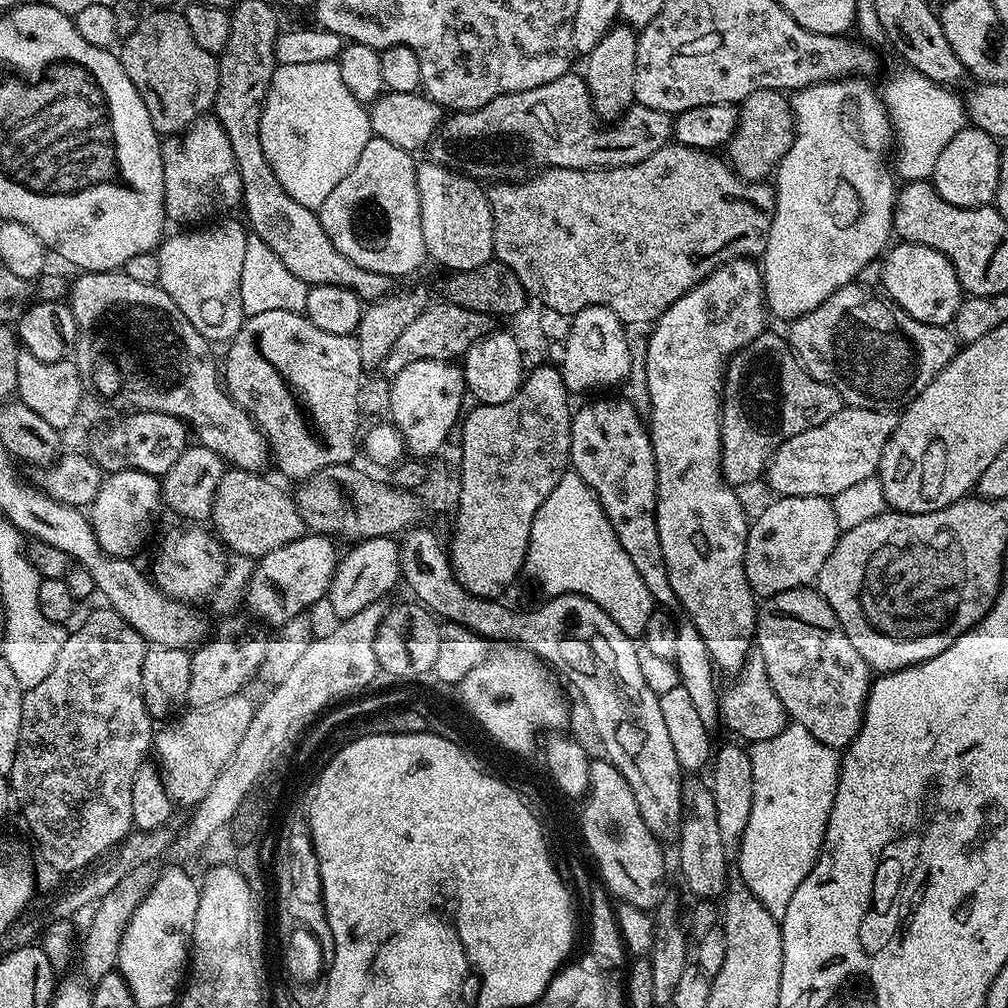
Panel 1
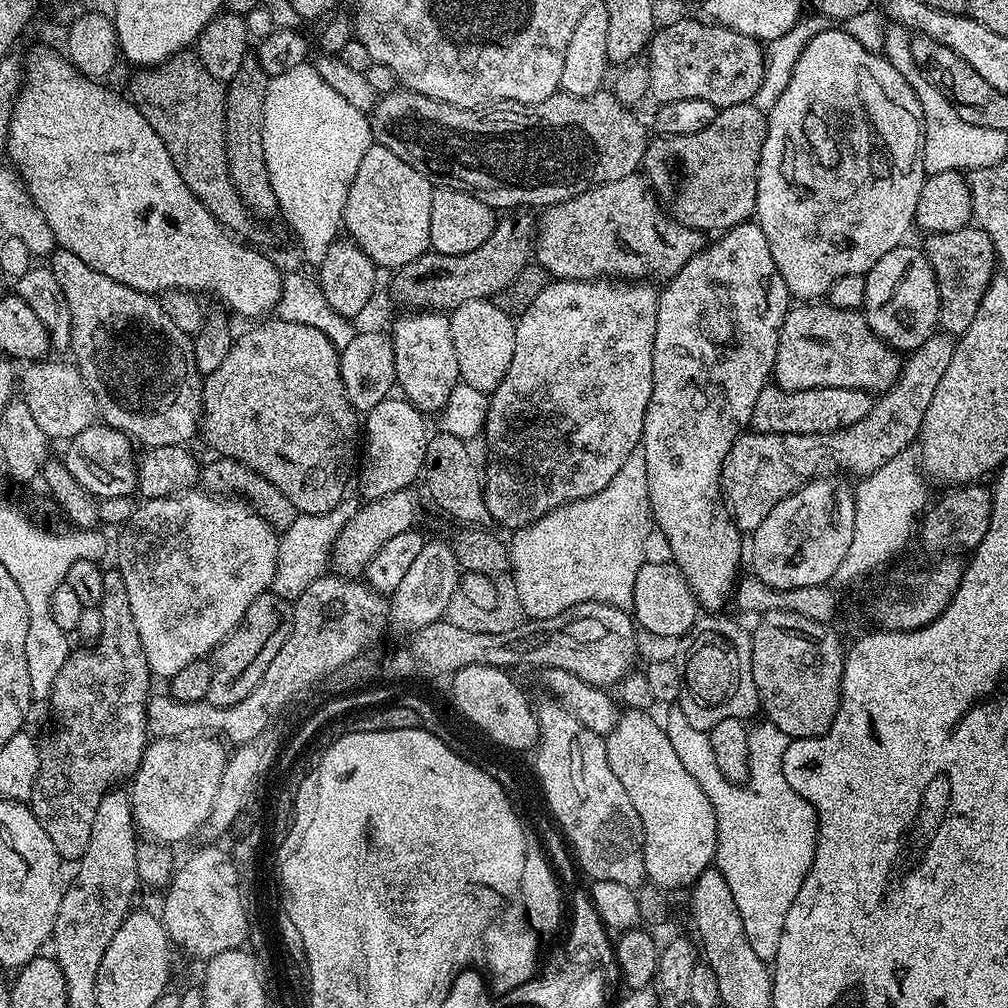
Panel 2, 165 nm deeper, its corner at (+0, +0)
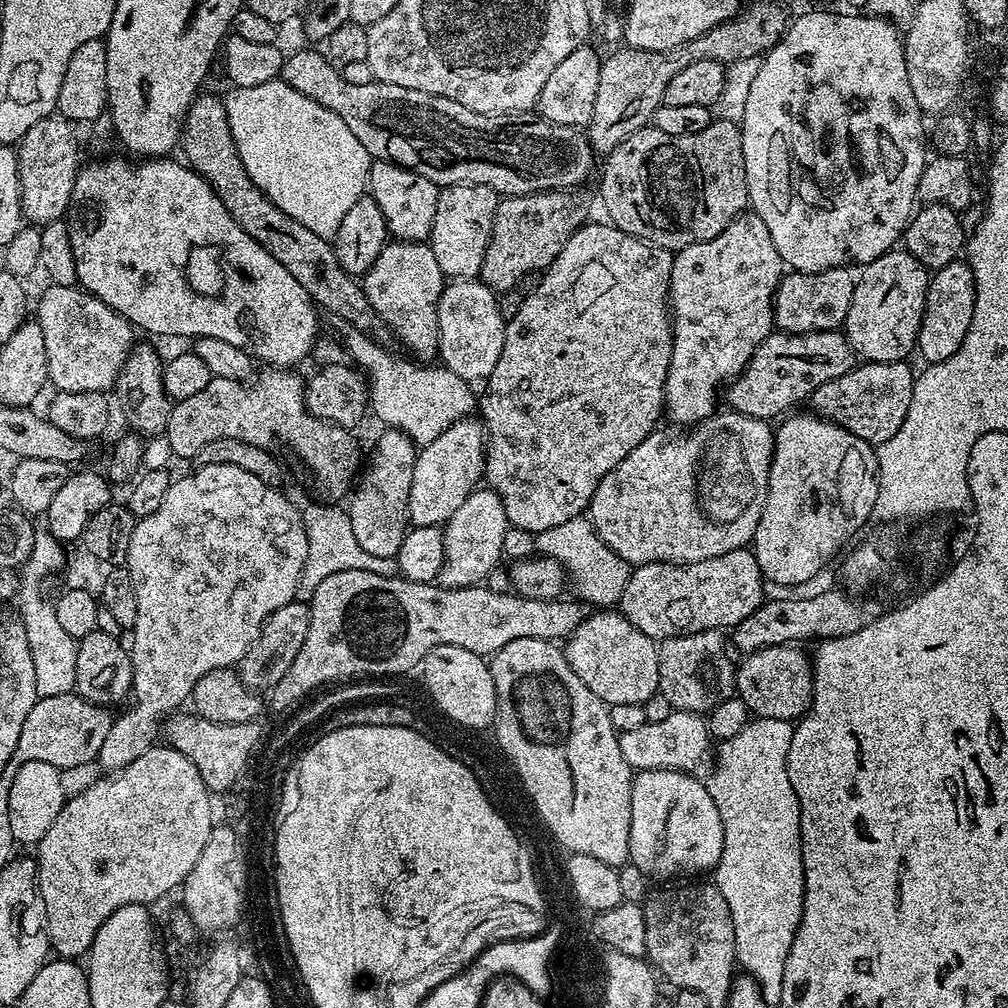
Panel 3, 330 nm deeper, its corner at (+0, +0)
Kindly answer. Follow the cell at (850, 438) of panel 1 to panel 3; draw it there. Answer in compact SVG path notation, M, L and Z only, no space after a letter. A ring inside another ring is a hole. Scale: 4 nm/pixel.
M720 410L687 431L672 431L676 432L657 430L638 442L610 474L600 479L598 490L594 490L586 509L586 516L601 542L631 566L696 563L730 550L748 548L758 518L762 518L762 506L766 506L772 451L776 445L774 428L769 421Z

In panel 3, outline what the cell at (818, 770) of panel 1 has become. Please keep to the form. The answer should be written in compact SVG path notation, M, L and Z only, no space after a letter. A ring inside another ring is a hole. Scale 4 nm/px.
M752 718L749 719L748 725L742 730L738 730L738 734L734 734L734 738L729 740L719 741L718 747L714 752L714 760L716 756L716 769L712 772L712 777L707 777L706 783L708 785L708 793L710 798L714 798L714 806L718 806L718 814L722 814L722 830L724 831L724 845L722 846L722 858L716 864L714 869L714 883L718 891L722 894L722 898L726 898L726 906L730 906L730 918L734 922L734 946L736 947L736 964L739 965L747 975L751 976L757 984L760 985L760 993L762 998L766 998L766 1002L769 1006L779 1005L782 998L782 974L786 972L786 958L790 954L790 946L794 942L794 934L798 930L800 925L800 919L802 918L802 910L804 909L804 867L802 866L802 842L800 841L800 803L798 798L794 794L794 786L790 786L790 778L788 777L788 771L786 770L786 758L788 757L788 751L790 750L790 738L792 737L792 729L794 727L793 721L779 720L778 718Z

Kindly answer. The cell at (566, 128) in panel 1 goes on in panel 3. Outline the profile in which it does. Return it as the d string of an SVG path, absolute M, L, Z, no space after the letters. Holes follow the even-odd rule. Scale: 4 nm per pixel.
M304 48L301 52L296 52L291 56L291 54L285 55L284 57L284 65L282 66L282 70L280 71L279 79L286 81L290 86L294 86L294 90L298 90L298 94L306 94L308 98L313 100L314 102L318 102L322 106L326 106L333 112L334 114L338 114L338 118L342 118L342 122L346 122L346 126L350 126L350 134L354 134L354 138L358 138L358 142L362 142L362 146L366 146L366 150L369 154L372 155L377 160L391 160L393 164L400 164L404 168L409 168L410 170L414 170L418 174L422 174L422 178L430 178L430 182L434 182L437 186L447 186L450 184L485 184L486 186L490 186L490 190L494 190L501 197L506 196L529 196L532 192L559 192L561 190L576 190L581 187L580 183L583 182L584 179L587 178L588 175L592 172L592 167L595 166L596 160L598 164L598 156L597 153L592 150L592 143L588 141L587 135L579 128L571 128L570 126L558 126L554 122L550 122L549 120L545 120L543 118L535 118L536 120L528 120L532 118L525 118L520 114L482 114L481 112L475 112L474 110L466 110L466 106L461 106L459 102L450 102L450 98L442 98L441 96L435 96L434 94L426 94L422 90L406 90L406 86L390 86L389 84L382 84L379 82L373 82L366 86L360 85L350 85L344 81L344 77L341 76L341 73L338 71L337 65L333 64L331 60L328 59L327 55L323 51L317 50L315 52L312 48Z

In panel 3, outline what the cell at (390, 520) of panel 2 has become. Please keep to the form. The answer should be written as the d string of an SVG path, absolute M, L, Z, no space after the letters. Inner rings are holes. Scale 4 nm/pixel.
M465 418L454 422L448 430L442 430L438 438L417 451L408 495L409 525L443 526L450 514L466 502L468 495L484 480L485 443L483 423L476 418Z

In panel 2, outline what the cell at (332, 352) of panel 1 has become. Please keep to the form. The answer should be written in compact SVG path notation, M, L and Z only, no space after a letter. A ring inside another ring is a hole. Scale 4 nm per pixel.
M275 318L265 319L263 322L256 322L253 328L248 328L240 337L238 335L231 341L231 348L223 359L218 370L214 370L206 376L202 387L204 389L204 407L202 409L202 436L204 440L213 448L213 453L221 457L234 457L244 461L255 472L260 473L286 494L290 498L292 505L296 507L297 513L306 515L324 515L343 500L348 488L348 475L353 475L354 465L358 460L358 437L362 428L358 423L358 413L352 408L344 393L342 378L340 377L340 353L332 345L330 340L319 330L314 330L312 326L298 326L298 322L286 322Z

